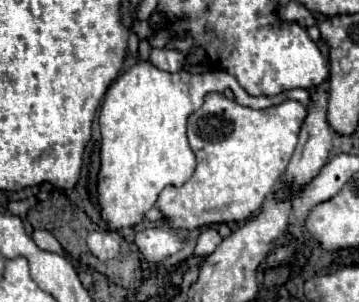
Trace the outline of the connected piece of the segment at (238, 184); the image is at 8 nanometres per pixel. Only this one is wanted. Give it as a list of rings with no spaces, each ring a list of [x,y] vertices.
[[[217,91],[207,93],[203,107],[189,117],[189,127],[187,127],[189,145],[191,149],[195,149],[197,155],[195,173],[181,187],[175,185],[165,187],[157,199],[157,207],[167,217],[169,225],[177,229],[197,229],[211,223],[241,223],[251,219],[255,211],[261,209],[263,201],[271,195],[279,177],[283,175],[283,169],[287,167],[295,151],[299,127],[303,125],[305,117],[307,117],[307,107],[303,107],[299,101],[293,99],[257,111],[251,107],[243,107],[233,99],[227,99],[223,93]]]

